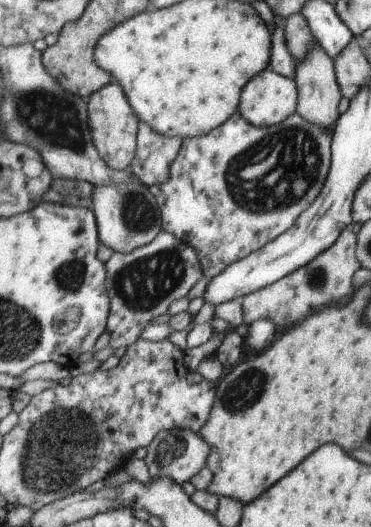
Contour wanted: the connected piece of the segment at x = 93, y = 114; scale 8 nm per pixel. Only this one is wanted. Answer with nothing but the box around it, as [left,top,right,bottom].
[87,80,139,171]

